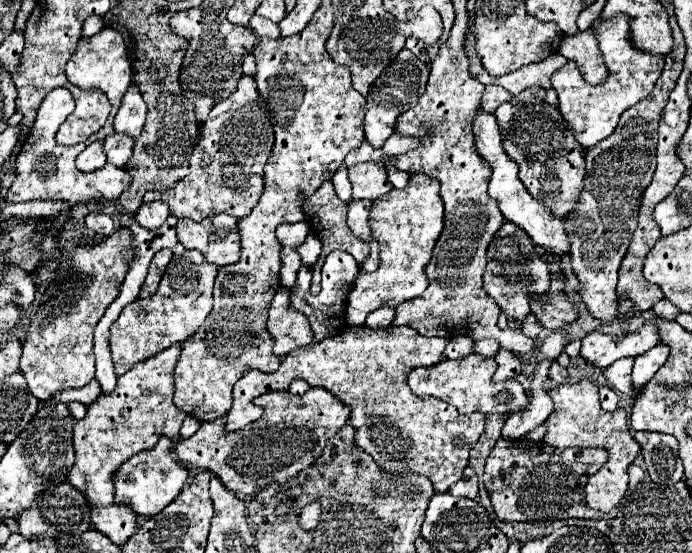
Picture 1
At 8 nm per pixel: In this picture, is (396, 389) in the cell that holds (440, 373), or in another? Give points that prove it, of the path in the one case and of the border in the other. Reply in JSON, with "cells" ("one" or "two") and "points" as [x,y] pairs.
{"cells":"two","points":[[442,359],[442,362],[434,366],[415,368],[409,374],[406,383],[409,384],[409,388],[413,389],[414,395],[435,397],[444,402]]}

